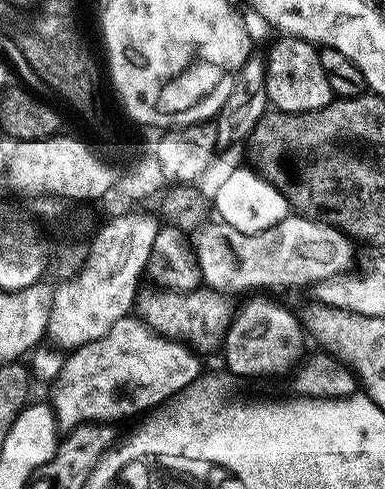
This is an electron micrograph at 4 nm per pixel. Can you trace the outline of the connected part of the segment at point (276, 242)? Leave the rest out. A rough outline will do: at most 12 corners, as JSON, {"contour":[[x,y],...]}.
{"contour":[[289,215],[247,233],[196,237],[216,289],[312,285],[352,265],[354,242]]}

